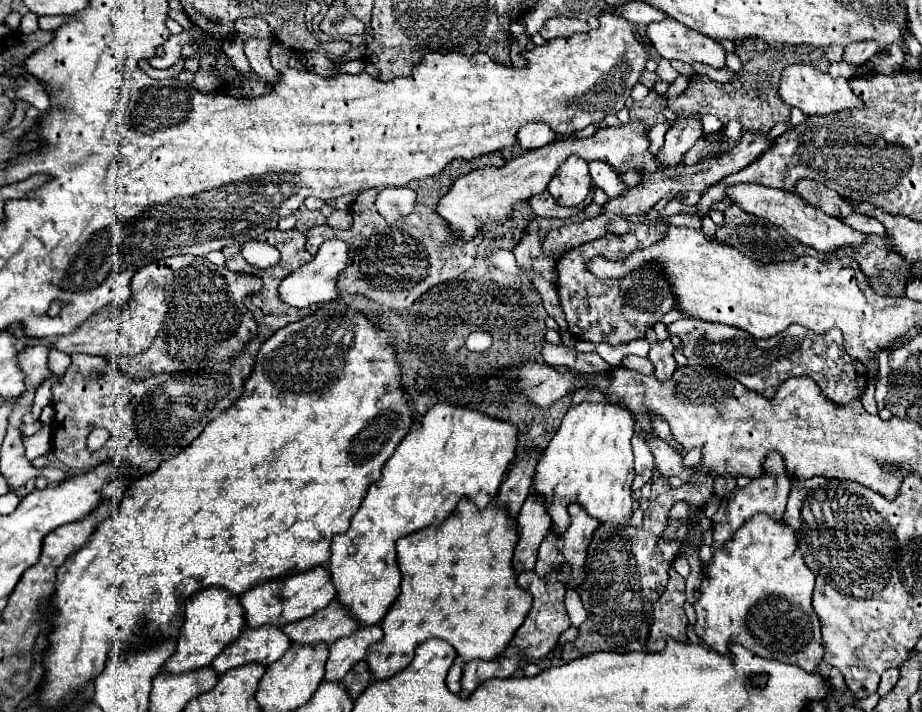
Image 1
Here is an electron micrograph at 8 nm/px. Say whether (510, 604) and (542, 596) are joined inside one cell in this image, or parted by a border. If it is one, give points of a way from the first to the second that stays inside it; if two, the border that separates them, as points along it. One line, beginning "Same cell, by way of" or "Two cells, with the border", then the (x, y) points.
Two cells, with the border (497, 657), (505, 651), (511, 639), (515, 636), (517, 629), (525, 622), (532, 607), (531, 594), (517, 585), (518, 574)

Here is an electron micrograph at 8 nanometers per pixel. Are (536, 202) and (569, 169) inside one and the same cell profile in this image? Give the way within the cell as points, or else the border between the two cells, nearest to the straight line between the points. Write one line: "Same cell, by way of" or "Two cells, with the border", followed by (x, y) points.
Two cells, with the border (546, 189), (562, 206), (577, 206), (581, 204), (586, 199), (586, 197), (591, 195)

